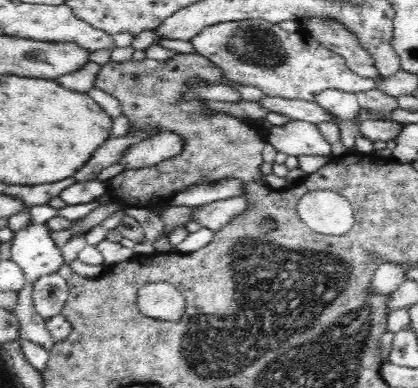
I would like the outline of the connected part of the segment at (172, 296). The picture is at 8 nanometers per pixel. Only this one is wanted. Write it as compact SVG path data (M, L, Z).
M165 282L149 283L139 288L137 304L143 316L171 322L179 322L187 308L185 295Z

